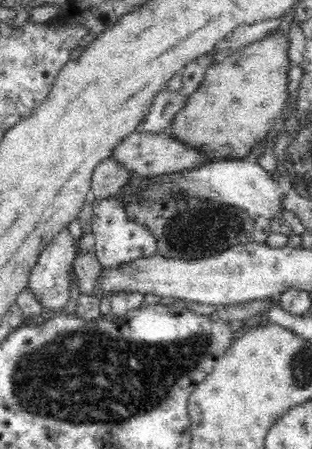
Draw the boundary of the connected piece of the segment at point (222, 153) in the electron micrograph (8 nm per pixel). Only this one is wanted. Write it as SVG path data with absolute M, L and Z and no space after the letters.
M275 31L261 40L232 50L227 57L209 66L199 89L189 96L185 107L170 119L169 135L181 144L207 154L207 158L214 161L240 160L251 156L254 149L265 141L269 130L289 106L287 73L291 63L288 47L288 36Z

